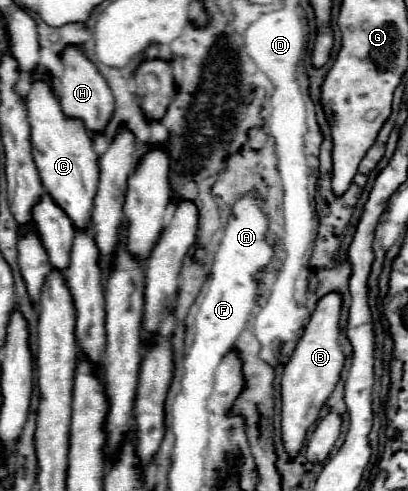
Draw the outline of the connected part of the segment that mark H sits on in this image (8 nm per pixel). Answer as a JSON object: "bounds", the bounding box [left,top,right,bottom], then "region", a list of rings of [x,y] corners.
{"bounds":[57,43,113,133],"region":[[[71,43],[65,45],[65,49],[61,51],[61,63],[63,63],[63,77],[59,81],[57,97],[59,97],[63,113],[67,117],[83,119],[89,131],[101,133],[113,113],[113,95],[111,95],[107,81],[101,77],[95,63],[89,61],[87,53],[79,45],[71,45]]]}

